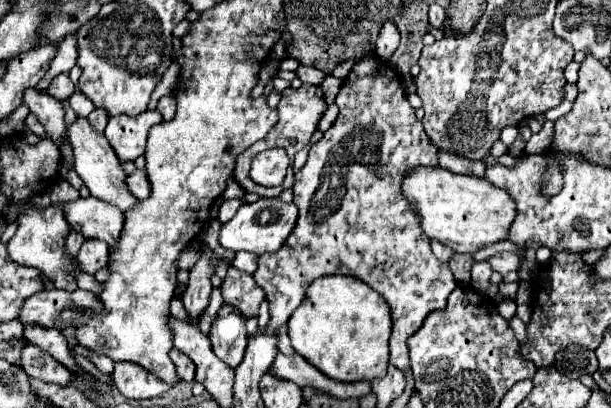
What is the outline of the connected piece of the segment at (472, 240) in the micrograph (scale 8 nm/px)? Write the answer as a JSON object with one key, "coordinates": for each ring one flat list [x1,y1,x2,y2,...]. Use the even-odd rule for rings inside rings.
{"coordinates":[[440,166,436,168,414,168,404,178,404,196,416,206,418,216,422,218,422,230,436,238,438,242,450,246,454,252,468,252,474,254,476,250,496,244,500,240,508,240,508,230,516,218,516,202,506,190,500,190,498,186,492,186,486,178,476,176,458,176,452,174]]}

